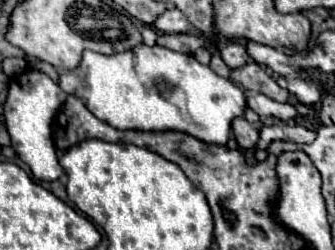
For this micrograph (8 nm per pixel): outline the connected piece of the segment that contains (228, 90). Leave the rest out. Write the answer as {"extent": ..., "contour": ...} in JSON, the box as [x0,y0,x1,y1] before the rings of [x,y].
{"extent":[58,45,248,145],"contour":[[[140,45],[116,55],[84,51],[82,63],[74,71],[60,73],[58,85],[64,93],[80,97],[98,119],[114,129],[182,131],[216,145],[228,143],[232,119],[242,117],[248,107],[242,87],[216,75],[208,65],[198,63],[194,55],[160,45]]]}

